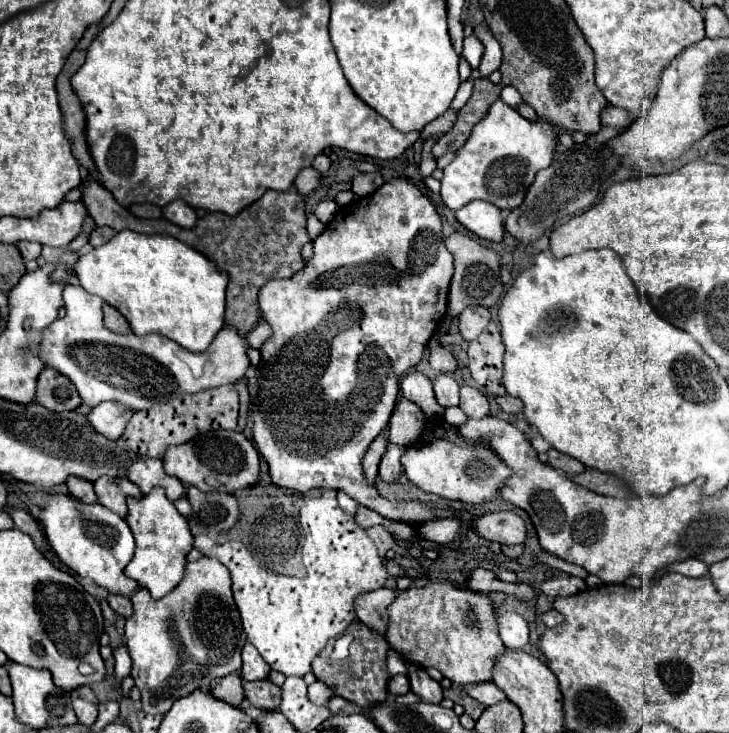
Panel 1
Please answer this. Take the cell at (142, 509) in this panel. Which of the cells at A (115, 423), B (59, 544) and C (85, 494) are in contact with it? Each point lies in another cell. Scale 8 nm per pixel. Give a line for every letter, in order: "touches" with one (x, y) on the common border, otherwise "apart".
A: apart
B: touches (132, 555)
C: apart

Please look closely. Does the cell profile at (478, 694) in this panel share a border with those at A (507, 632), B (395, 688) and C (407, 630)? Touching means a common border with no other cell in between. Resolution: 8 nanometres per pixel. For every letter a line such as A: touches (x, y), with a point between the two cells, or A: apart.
A: apart
B: apart
C: touches (477, 682)

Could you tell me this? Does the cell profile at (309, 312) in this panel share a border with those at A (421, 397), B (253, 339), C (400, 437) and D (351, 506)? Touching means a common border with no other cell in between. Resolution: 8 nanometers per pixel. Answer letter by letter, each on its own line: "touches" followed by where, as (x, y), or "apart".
A: touches (400, 379)
B: touches (269, 330)
C: touches (392, 413)
D: touches (350, 496)

